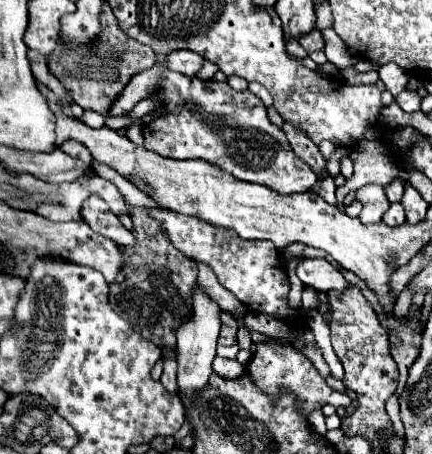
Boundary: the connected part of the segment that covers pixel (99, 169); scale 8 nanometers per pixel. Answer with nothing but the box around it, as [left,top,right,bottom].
[93,163,159,207]

